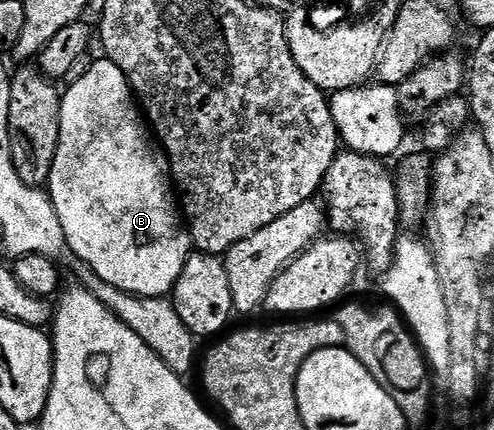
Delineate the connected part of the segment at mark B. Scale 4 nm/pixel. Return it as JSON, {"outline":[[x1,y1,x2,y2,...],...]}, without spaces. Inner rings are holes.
{"outline":[[100,59,100,61,93,62,87,70,85,69,70,82,72,85,68,87,67,93,65,89,61,97,61,135,57,155,53,159,53,171,49,182,51,202,57,211,57,219,61,219,61,227,65,231,65,239,69,247,97,276,105,279,105,283,113,283,113,287,138,297,167,297,181,275,181,267,185,267,187,257,193,252,191,235,181,216,181,205,177,200,176,190,169,187,169,173,165,168,164,158,157,148,157,141,152,130,145,124,140,102,131,92,131,85,125,79,121,67,117,67,109,60]]}

